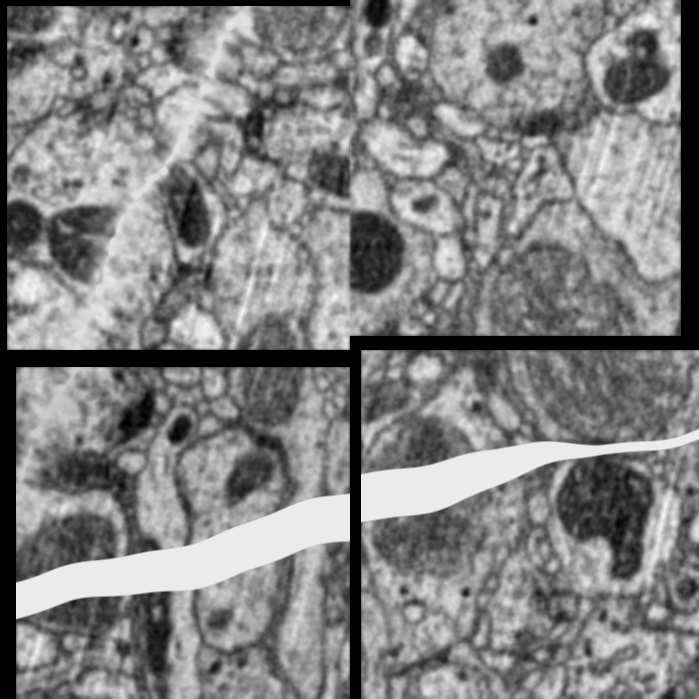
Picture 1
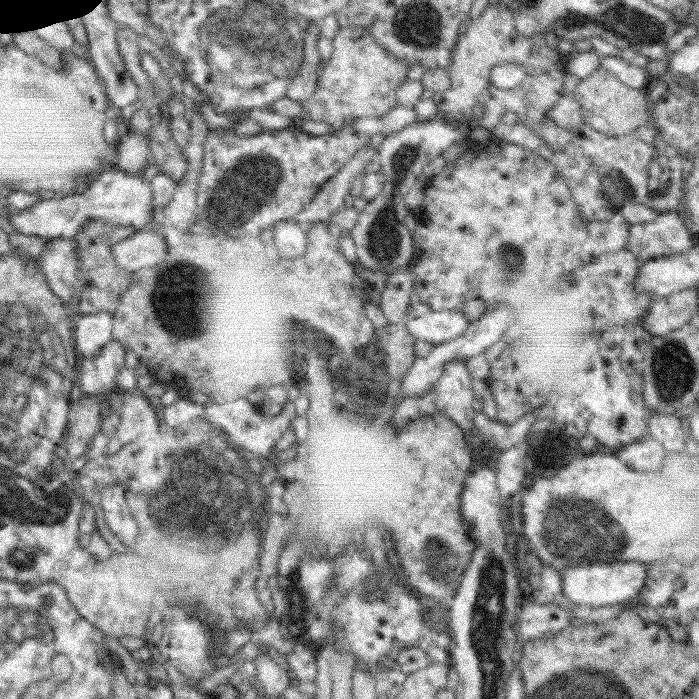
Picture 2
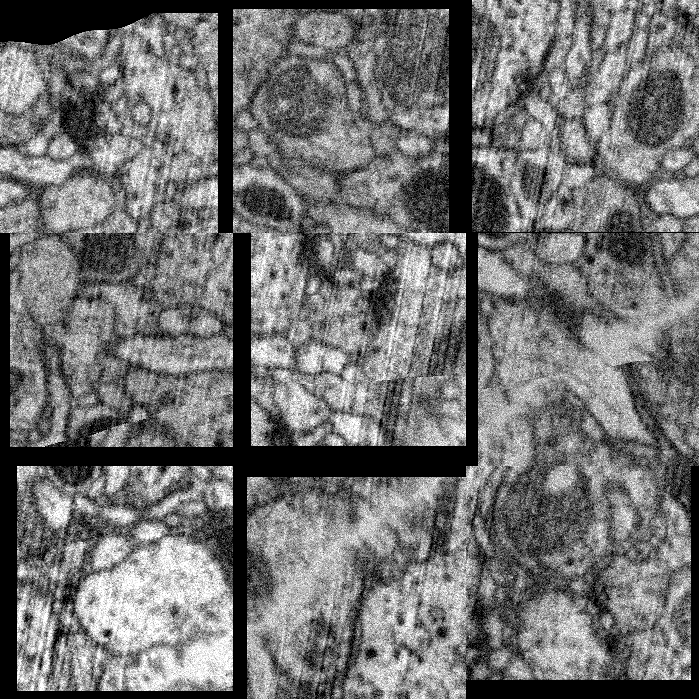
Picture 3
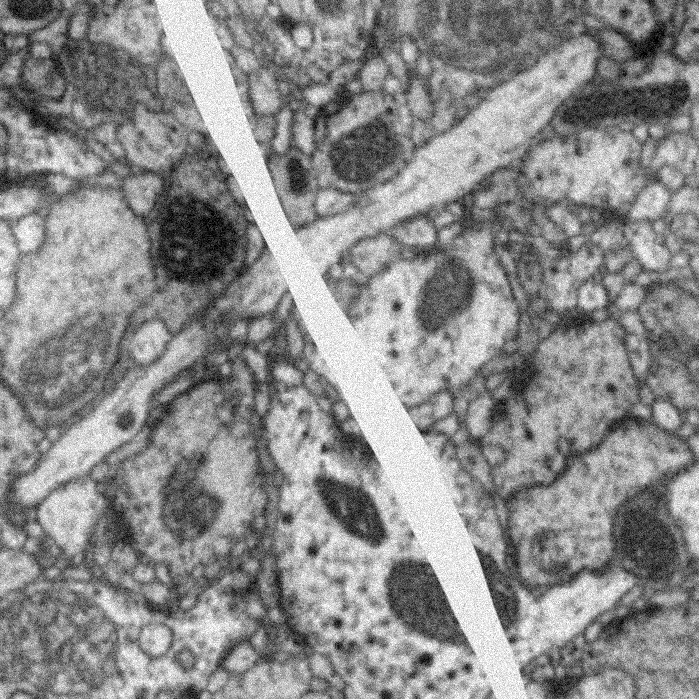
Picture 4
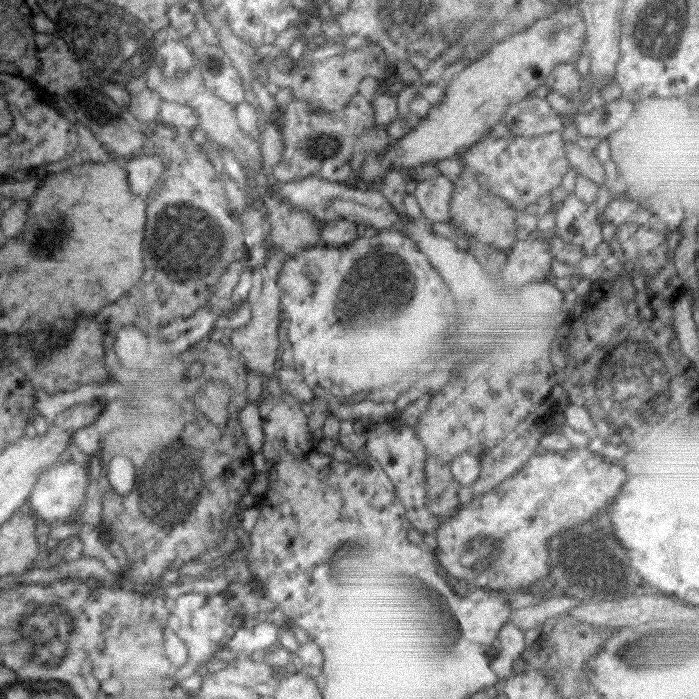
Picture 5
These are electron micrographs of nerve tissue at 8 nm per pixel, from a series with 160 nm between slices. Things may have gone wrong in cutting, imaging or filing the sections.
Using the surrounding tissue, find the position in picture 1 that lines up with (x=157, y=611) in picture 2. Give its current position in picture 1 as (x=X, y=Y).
(x=490, y=631)

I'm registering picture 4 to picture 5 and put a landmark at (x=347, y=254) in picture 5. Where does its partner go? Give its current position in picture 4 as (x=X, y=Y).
(x=420, y=258)

